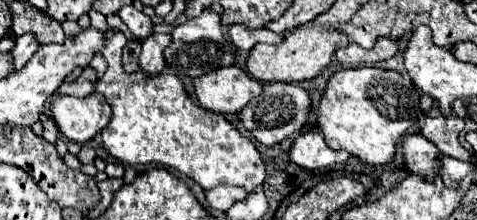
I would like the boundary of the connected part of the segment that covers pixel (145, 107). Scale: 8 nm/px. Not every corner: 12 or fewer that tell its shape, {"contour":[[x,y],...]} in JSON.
{"contour":[[104,40],[104,150],[204,190],[256,190],[264,160],[172,74],[122,72]]}

